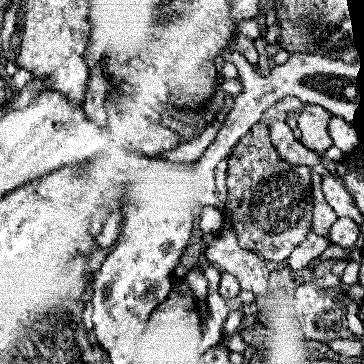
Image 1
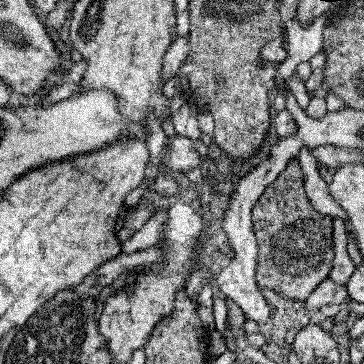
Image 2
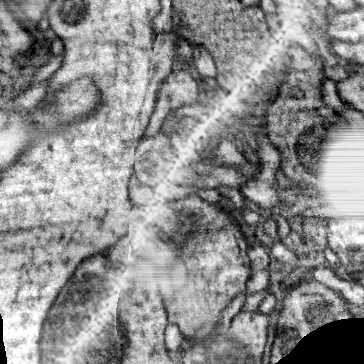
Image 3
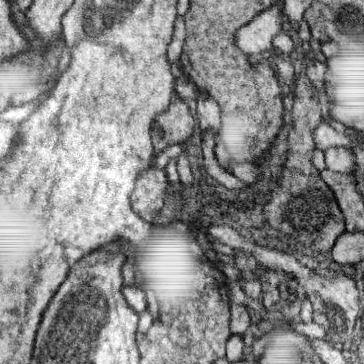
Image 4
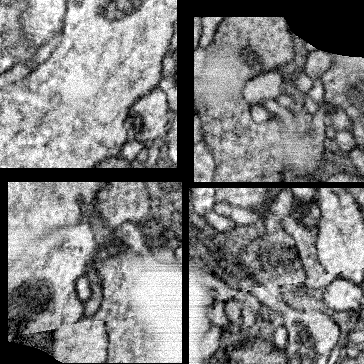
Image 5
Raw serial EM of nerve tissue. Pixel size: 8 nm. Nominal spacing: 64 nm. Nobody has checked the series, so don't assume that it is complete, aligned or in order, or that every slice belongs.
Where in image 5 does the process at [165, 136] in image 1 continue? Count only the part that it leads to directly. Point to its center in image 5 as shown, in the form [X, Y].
[147, 121]

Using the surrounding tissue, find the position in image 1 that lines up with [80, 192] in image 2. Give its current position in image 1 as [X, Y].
[39, 209]

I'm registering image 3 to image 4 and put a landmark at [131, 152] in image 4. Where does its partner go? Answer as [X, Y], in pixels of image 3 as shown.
[126, 143]

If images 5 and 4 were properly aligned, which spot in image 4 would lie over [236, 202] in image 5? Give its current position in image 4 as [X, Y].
[258, 163]

